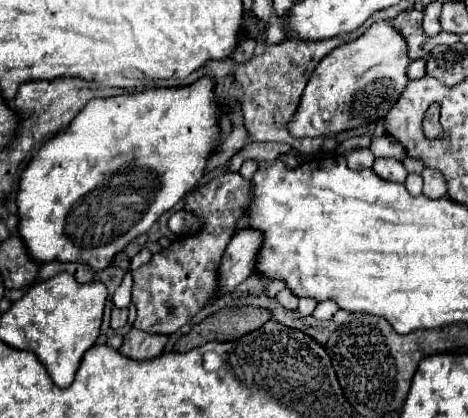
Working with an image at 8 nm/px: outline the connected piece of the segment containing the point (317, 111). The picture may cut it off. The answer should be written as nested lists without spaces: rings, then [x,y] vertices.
[[[375,21],[359,39],[333,49],[313,71],[305,93],[301,97],[299,109],[291,119],[291,135],[295,137],[327,137],[333,133],[341,133],[355,127],[369,127],[375,121],[383,119],[387,111],[395,105],[399,95],[405,91],[409,77],[407,77],[407,41],[389,21]]]

